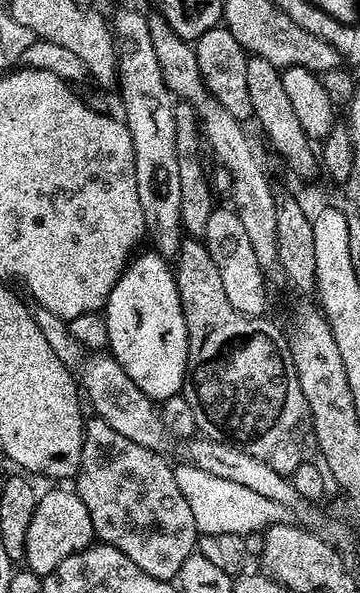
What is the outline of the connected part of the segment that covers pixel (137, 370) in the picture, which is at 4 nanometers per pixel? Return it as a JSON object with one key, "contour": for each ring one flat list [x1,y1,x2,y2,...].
{"contour":[[154,251,140,252,117,279,105,306,107,319,107,344,109,352,117,363,137,383,137,387,156,403,170,397,178,397,187,378,187,324,179,298,179,288,168,258]]}

